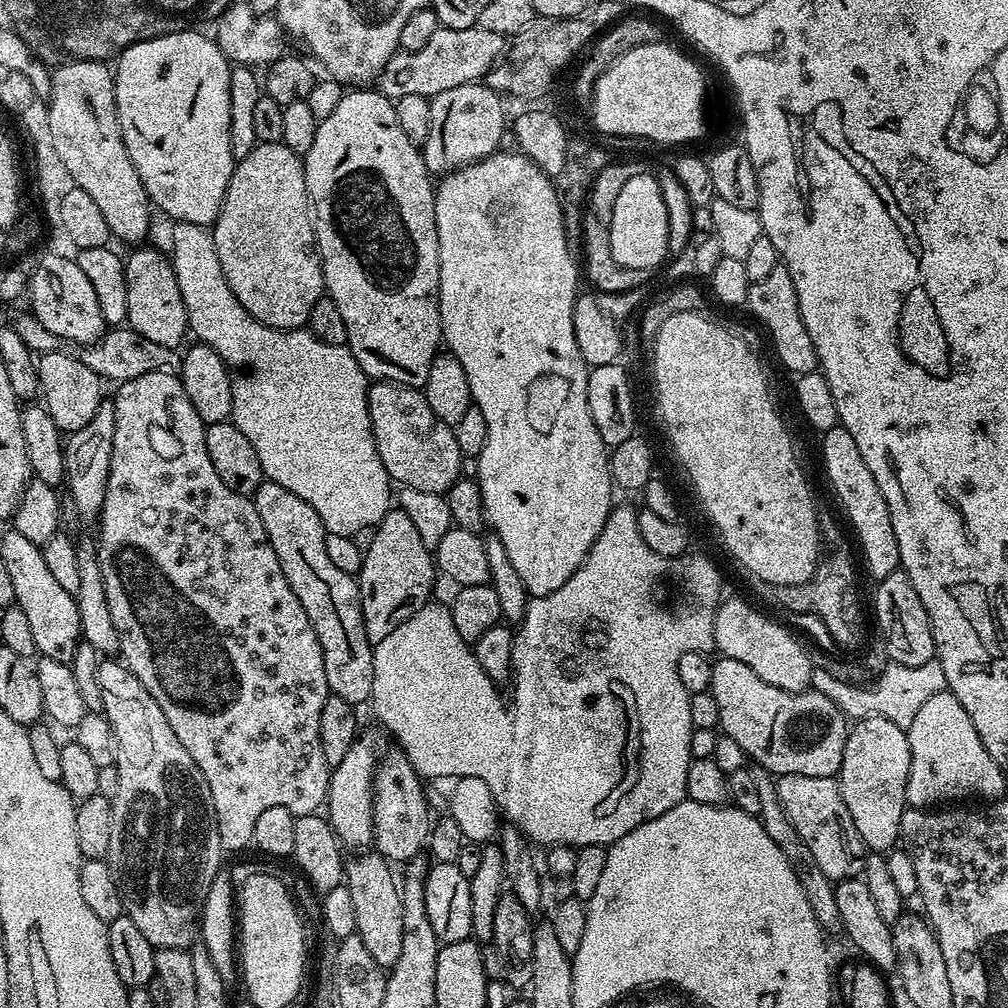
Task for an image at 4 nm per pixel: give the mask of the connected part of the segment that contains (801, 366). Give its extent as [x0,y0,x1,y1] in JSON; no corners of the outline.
[746,263,818,376]

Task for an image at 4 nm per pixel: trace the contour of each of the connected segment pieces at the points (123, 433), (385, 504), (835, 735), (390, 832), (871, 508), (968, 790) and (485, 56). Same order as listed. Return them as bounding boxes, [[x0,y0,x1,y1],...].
[[94,372,330,853],[170,222,394,537],[712,659,850,777],[372,750,430,865],[820,427,900,582],[906,691,1006,809],[378,26,505,102]]

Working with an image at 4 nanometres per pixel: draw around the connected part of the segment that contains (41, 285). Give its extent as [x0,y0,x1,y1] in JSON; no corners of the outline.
[30,252,106,344]

